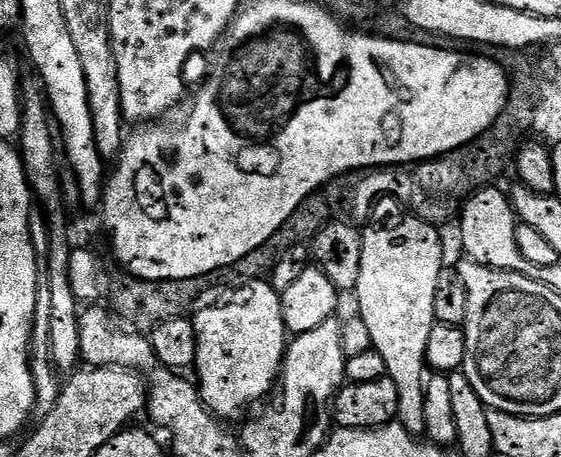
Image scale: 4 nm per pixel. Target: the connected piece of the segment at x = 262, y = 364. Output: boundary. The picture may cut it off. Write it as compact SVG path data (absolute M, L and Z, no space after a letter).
M249 281L244 284L245 287L241 291L241 303L225 303L222 307L205 307L192 316L193 328L195 329L195 337L197 338L197 362L195 364L195 372L197 371L196 386L201 393L201 400L209 406L210 411L222 421L233 421L229 419L237 419L252 403L257 403L269 390L276 388L279 383L281 374L281 365L285 362L285 349L287 346L287 332L285 330L285 322L283 321L283 299L282 296L273 288L272 282L269 281Z

